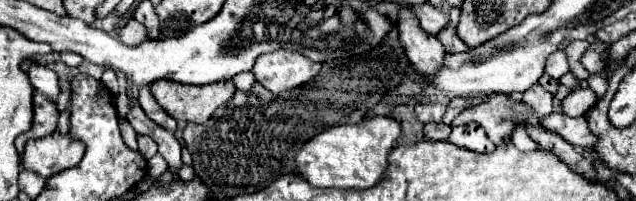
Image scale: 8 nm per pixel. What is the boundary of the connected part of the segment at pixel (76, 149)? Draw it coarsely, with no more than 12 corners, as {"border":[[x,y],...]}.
{"border":[[54,132],[26,142],[24,170],[50,178],[76,166],[84,146]]}

